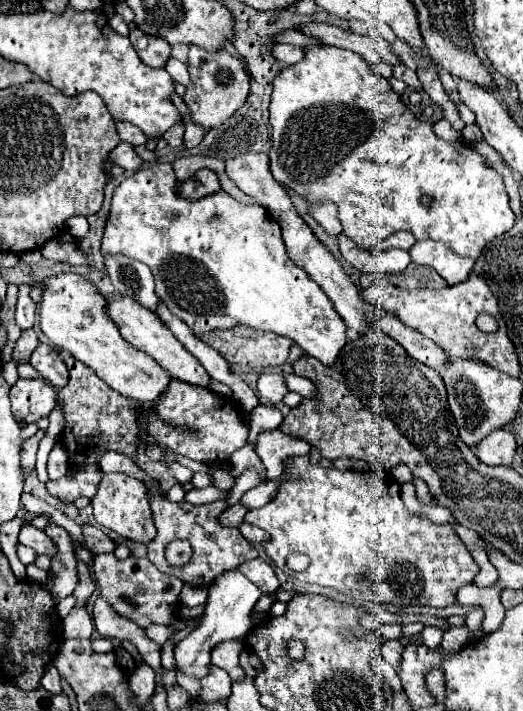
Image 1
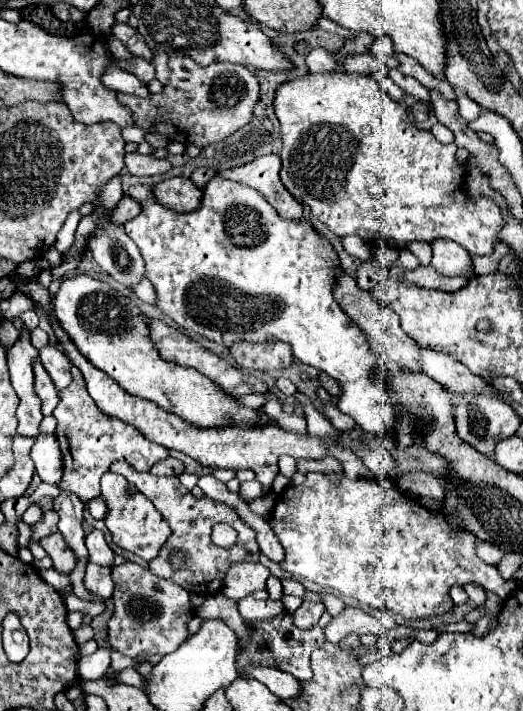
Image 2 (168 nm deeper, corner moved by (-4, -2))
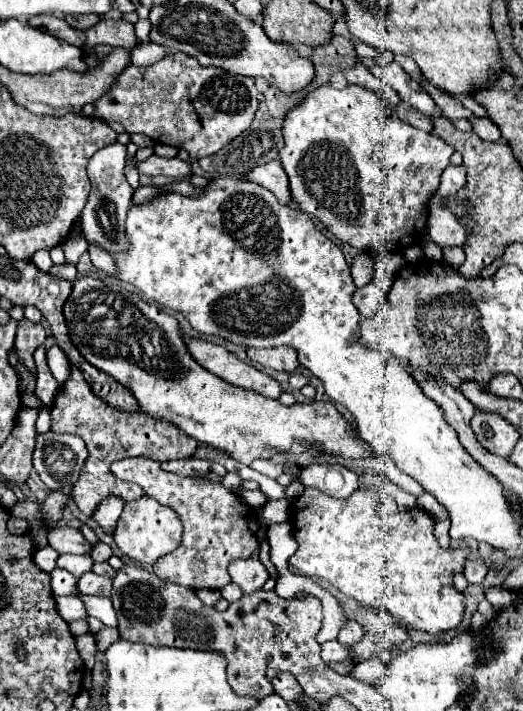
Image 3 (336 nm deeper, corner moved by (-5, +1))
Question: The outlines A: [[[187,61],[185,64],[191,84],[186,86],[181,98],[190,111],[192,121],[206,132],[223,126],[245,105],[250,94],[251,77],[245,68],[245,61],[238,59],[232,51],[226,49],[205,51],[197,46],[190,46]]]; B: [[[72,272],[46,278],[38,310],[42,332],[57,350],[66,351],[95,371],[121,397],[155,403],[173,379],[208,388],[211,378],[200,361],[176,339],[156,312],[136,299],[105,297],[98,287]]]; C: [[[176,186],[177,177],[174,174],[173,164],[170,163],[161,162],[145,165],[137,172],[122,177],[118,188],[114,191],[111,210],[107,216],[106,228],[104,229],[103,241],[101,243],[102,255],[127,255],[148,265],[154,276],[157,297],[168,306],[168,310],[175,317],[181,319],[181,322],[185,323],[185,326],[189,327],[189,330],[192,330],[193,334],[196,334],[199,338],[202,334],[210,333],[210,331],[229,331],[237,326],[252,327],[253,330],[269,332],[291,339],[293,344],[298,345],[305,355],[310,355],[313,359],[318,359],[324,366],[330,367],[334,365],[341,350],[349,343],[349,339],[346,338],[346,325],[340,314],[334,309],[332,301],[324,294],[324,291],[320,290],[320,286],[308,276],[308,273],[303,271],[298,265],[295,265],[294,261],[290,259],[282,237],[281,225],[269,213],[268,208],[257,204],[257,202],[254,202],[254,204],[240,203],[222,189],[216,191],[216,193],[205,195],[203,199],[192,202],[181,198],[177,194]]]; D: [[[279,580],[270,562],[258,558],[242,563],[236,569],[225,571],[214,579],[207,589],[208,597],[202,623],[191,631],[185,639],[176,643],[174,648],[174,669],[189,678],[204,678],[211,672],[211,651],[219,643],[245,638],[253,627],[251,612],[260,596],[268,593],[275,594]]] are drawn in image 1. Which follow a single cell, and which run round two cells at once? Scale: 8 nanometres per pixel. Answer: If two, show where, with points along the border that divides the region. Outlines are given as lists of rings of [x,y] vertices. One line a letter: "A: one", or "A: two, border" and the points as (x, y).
A: one
B: two, border (107, 297), (106, 313), (117, 326), (120, 334), (139, 350), (147, 352), (173, 378)
C: one
D: two, border (237, 567), (249, 580), (262, 593)

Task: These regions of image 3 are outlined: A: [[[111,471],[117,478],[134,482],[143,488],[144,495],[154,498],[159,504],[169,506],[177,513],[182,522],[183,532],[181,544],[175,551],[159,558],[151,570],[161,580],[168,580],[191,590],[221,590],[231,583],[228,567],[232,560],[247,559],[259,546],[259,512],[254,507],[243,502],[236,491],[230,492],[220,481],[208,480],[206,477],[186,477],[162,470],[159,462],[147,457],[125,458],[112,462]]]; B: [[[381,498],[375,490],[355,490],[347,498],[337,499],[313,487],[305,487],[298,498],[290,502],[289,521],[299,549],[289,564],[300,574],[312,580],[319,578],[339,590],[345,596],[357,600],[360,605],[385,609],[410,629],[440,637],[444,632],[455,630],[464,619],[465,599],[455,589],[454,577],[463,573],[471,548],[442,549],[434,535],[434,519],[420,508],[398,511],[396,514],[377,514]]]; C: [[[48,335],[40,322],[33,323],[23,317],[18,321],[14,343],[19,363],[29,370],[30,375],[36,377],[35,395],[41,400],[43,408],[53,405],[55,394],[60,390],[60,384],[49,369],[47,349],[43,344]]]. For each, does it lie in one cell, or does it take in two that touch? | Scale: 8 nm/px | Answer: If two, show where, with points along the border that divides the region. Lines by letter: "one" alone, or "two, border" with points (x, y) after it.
A: one
B: one
C: two, border (42, 344), (33, 352), (33, 361), (36, 368), (35, 375)

